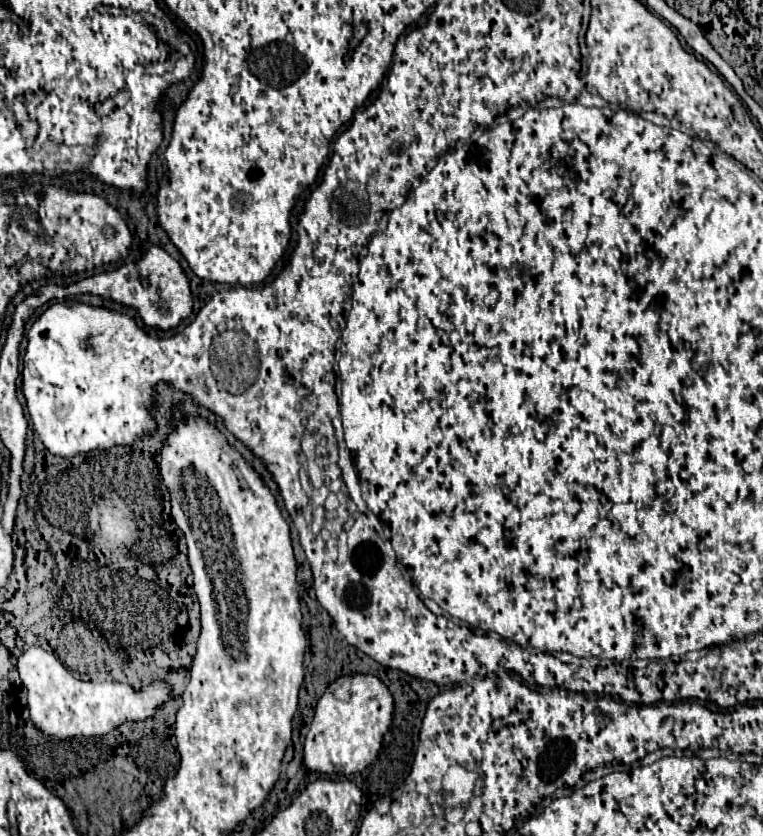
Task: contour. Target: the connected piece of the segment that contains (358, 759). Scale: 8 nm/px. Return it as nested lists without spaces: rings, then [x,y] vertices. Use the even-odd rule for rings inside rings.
[[[348,674],[336,678],[316,704],[316,714],[304,742],[304,766],[322,774],[356,774],[370,766],[380,752],[382,738],[394,718],[394,696],[388,686],[372,674]],[[348,684],[348,698],[340,700],[336,690]]]

